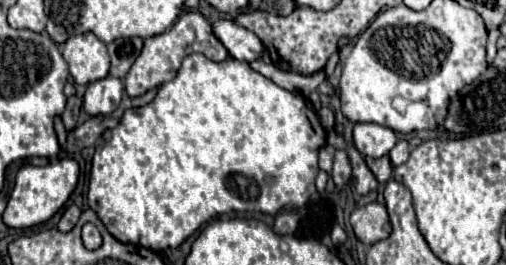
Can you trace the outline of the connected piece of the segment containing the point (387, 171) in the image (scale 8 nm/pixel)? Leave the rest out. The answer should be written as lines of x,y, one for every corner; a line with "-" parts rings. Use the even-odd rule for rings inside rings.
384,155
380,159
372,159
372,157
366,157
366,163
370,167
370,171
376,175
378,183
386,183
390,177
392,177
392,163
390,163
390,157

